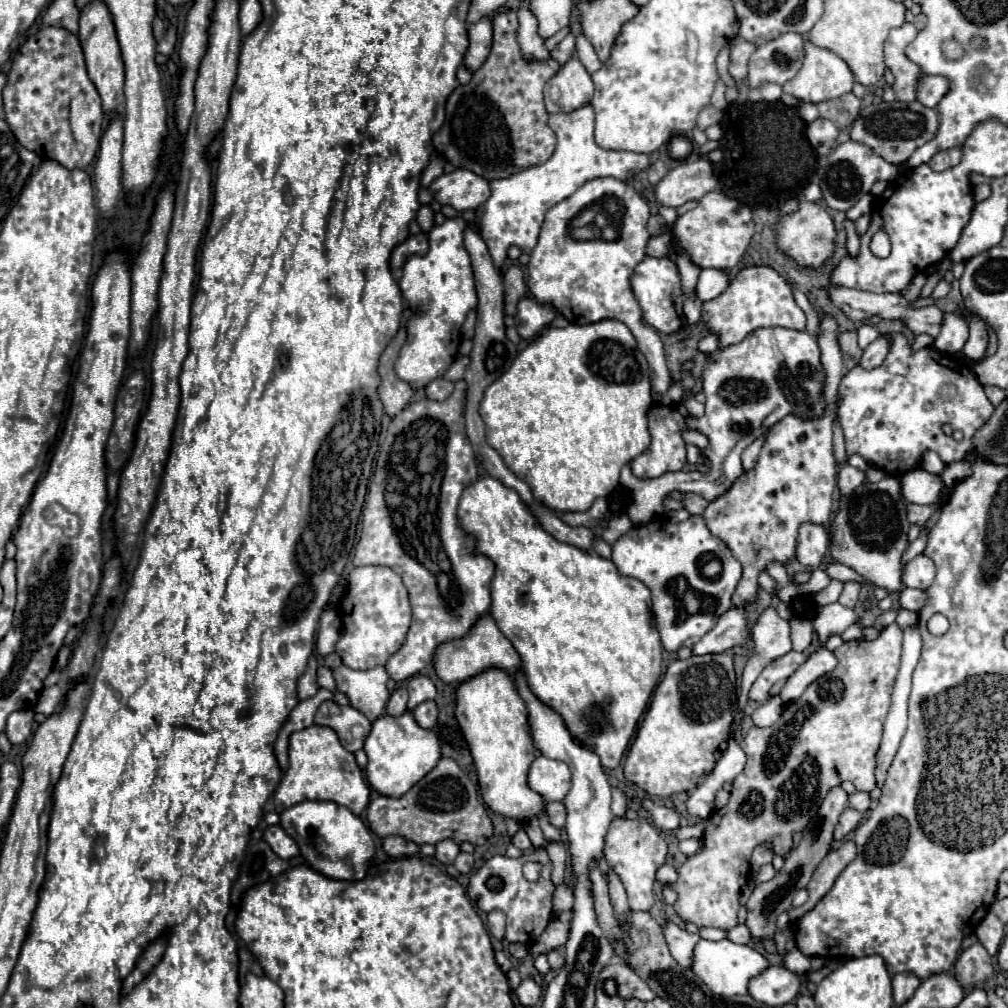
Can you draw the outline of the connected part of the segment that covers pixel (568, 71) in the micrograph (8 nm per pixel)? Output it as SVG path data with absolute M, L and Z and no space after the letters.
M571 57L545 87L549 113L571 113L591 103L593 81L577 57Z

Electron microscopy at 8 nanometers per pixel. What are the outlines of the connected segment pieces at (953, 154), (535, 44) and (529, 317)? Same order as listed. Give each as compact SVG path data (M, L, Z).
M953 147L953 149L947 149L947 151L939 151L931 161L929 165L935 169L935 171L945 171L945 169L951 169L955 167L963 157L963 147Z
M521 7L519 15L519 45L527 59L549 59L545 41L537 33L537 19L529 7Z
M523 297L517 305L517 315L515 315L515 327L521 335L521 339L529 339L537 335L543 327L547 327L559 313L551 305L543 305L535 299Z

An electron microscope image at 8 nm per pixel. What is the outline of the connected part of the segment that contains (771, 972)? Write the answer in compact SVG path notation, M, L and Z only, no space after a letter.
M827 963L823 969L803 977L787 971L785 967L769 967L767 971L763 971L763 975L759 975L759 979L751 979L749 995L755 1001L767 1003L769 1007L781 1007L785 1003L791 1003L799 995L803 981L819 983L835 967L837 967L835 963Z

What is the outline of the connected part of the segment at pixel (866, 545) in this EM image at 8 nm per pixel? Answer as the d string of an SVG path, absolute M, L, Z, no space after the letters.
M885 477L879 483L863 483L853 495L839 499L839 511L835 515L831 535L831 555L867 577L877 587L887 589L889 593L903 589L903 563L901 555L909 547L907 539L909 521L907 521L907 503L901 499L899 481L895 477Z

